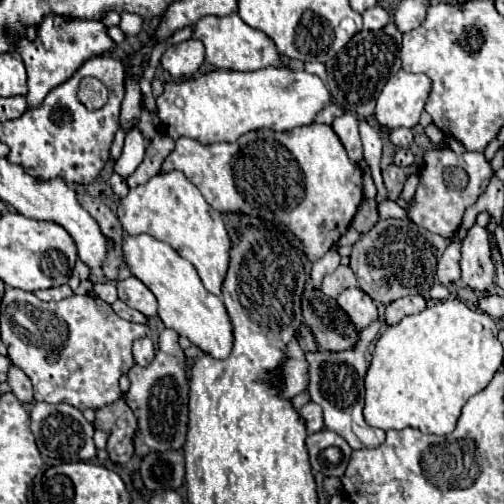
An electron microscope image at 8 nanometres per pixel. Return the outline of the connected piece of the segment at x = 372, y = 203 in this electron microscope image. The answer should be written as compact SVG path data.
M365 197L363 203L359 205L359 211L355 213L355 219L351 221L351 227L357 229L359 233L367 233L375 223L379 221L379 209L377 201Z

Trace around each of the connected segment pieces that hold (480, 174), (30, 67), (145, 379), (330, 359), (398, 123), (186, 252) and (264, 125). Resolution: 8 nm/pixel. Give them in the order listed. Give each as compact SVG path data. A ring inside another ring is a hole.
M431 149L425 153L425 165L421 167L421 181L413 203L409 207L409 217L415 225L437 233L441 237L453 237L463 211L477 201L477 197L487 189L493 177L493 167L483 153L465 151L453 153L449 149Z
M47 15L37 27L37 39L31 43L27 37L15 43L15 51L21 55L27 69L27 107L39 107L47 93L67 81L83 61L95 55L105 55L115 43L107 35L107 27L101 21L79 21L63 19L57 15Z
M165 329L159 335L159 353L147 367L133 365L129 371L129 393L125 395L129 407L135 411L138 430L135 433L135 449L139 455L147 455L147 447L151 451L167 451L181 449L187 433L187 397L189 383L185 375L185 355L179 347L179 335L173 329ZM143 443L147 447L143 447Z
M375 319L369 327L361 331L359 343L341 353L327 353L327 351L317 351L317 353L307 353L309 361L309 387L307 393L311 395L311 401L323 407L323 417L325 417L325 427L339 433L351 449L361 449L361 447L375 447L385 441L385 431L371 427L363 419L363 395L365 395L365 373L367 373L367 363L363 359L363 353L367 345L377 337L381 329L381 321ZM369 437L369 439L365 439Z
M403 69L397 71L385 83L377 99L375 117L379 125L387 129L415 127L429 99L429 91L431 91L431 79L427 75L407 73Z
M181 171L159 173L145 185L129 189L129 193L119 201L117 217L127 233L147 233L169 243L181 257L195 265L205 289L213 295L221 295L221 283L229 263L229 235L219 213Z
M265 67L251 73L239 71L211 71L207 75L197 75L195 79L181 83L165 83L163 95L157 99L157 111L169 137L191 137L201 141L203 145L215 141L237 141L243 133L255 129L273 129L273 131L291 131L301 125L311 125L319 111L323 111L331 103L331 95L327 85L317 77L301 69L291 67Z

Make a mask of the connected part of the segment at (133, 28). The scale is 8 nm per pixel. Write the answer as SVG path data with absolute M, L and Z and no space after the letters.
M121 13L119 27L121 27L121 31L125 35L137 35L141 31L141 25L143 25L143 19L139 15L135 15L135 13Z

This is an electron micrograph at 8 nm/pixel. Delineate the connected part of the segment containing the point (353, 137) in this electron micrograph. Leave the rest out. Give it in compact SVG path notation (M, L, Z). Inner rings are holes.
M343 113L341 117L337 117L333 121L333 131L337 133L343 147L347 149L347 155L353 161L361 161L363 159L363 147L361 147L361 137L359 137L359 119L357 119L357 115Z

